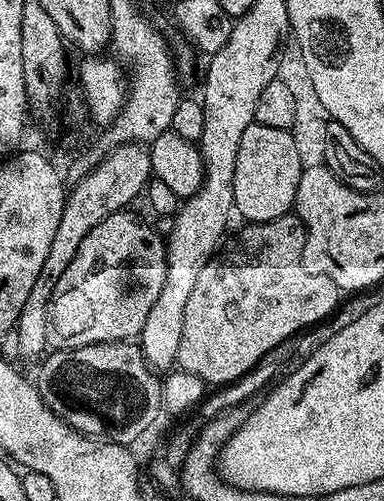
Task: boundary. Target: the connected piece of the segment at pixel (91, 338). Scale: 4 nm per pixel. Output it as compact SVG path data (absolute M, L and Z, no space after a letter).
M134 211L113 213L108 215L108 219L96 223L96 227L92 227L92 231L88 231L88 235L84 235L84 243L80 243L80 247L76 251L76 259L72 259L72 263L68 263L68 271L64 271L64 275L60 275L60 283L56 283L56 291L52 291L52 299L48 306L48 342L55 350L79 349L109 341L130 341L141 334L144 323L148 319L148 311L152 311L152 303L156 303L156 299L160 299L160 291L164 287L166 242L163 234L158 234L148 222L141 221L136 214L130 212Z

